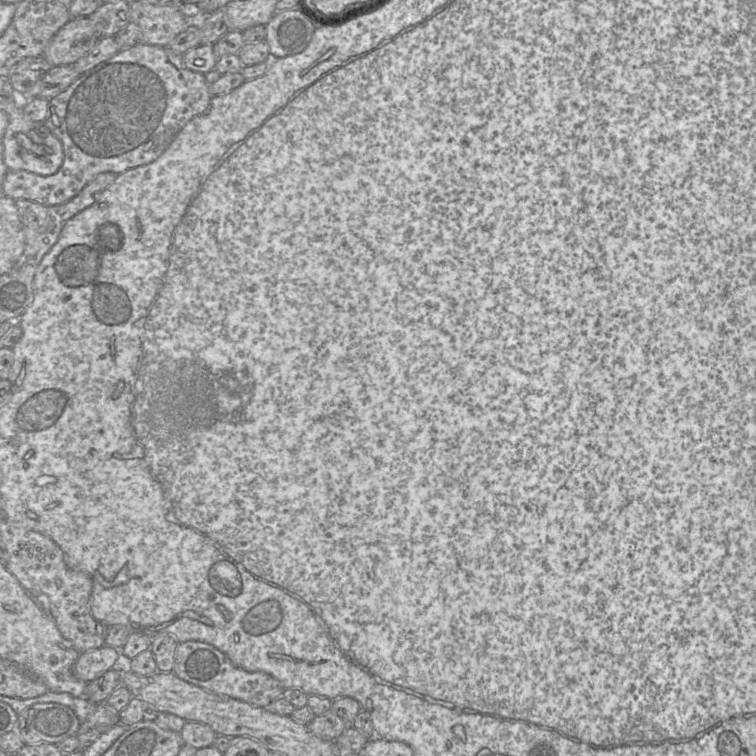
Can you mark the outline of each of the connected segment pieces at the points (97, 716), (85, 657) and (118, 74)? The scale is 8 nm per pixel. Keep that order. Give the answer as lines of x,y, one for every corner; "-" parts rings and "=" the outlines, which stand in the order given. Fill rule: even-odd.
106,701
96,704
93,712
81,723
76,737
80,749
90,746
102,733
120,723
119,712
=
103,645
100,648
88,650
79,655
73,665
73,675
86,683
89,683
113,667
121,667
118,664
120,650
=
138,43
120,50
110,59
81,74
67,89
49,101
49,117
44,123
63,146
64,159
59,170
49,176
25,170
8,170
3,180
4,196
46,206
59,205
78,195
100,173
121,174
151,163
192,118
208,110
212,99
210,85
205,74
185,67
183,54
175,53
166,46

